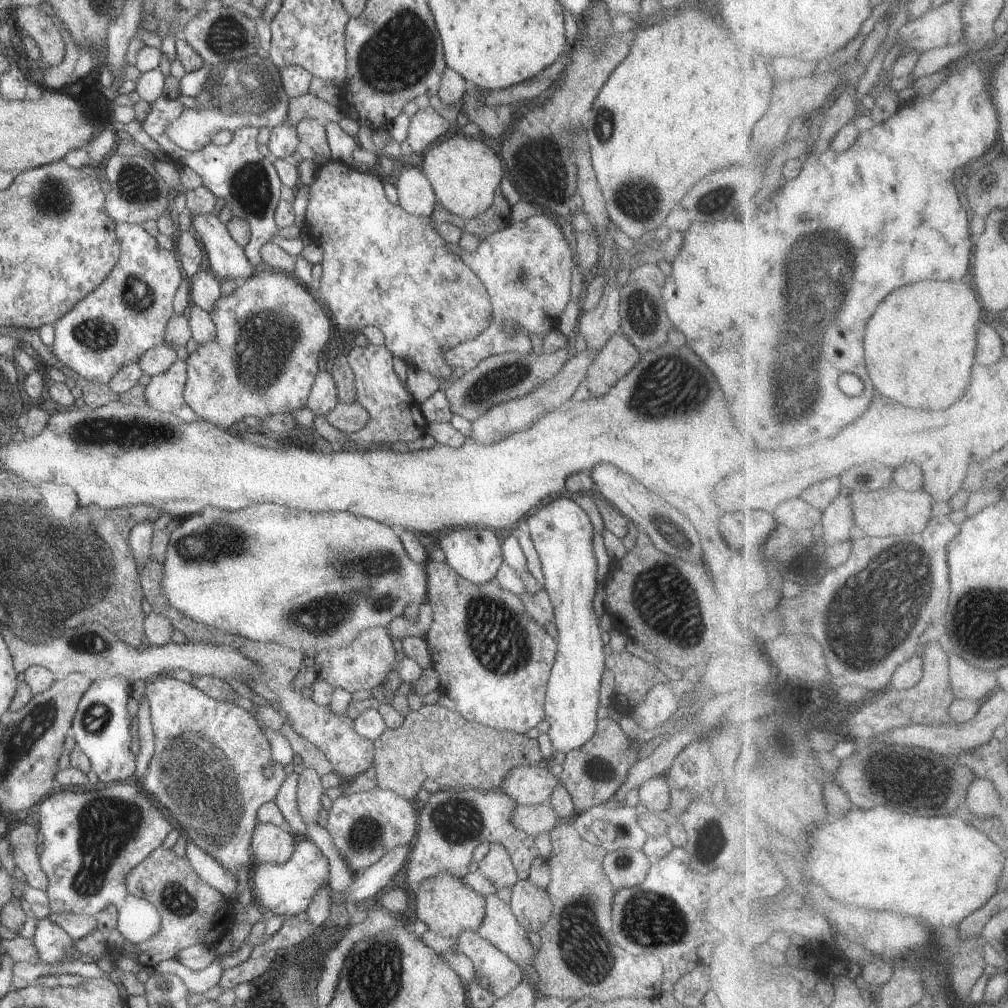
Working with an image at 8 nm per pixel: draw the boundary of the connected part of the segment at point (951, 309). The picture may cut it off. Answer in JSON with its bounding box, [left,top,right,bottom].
[868,280,982,410]

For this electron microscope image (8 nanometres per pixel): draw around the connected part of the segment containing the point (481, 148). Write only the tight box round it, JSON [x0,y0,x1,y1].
[414,132,504,224]

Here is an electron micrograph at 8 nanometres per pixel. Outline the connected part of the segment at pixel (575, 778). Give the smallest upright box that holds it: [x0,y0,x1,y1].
[559,717,641,814]

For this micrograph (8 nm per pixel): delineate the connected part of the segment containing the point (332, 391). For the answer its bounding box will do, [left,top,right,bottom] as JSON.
[305,370,339,416]

